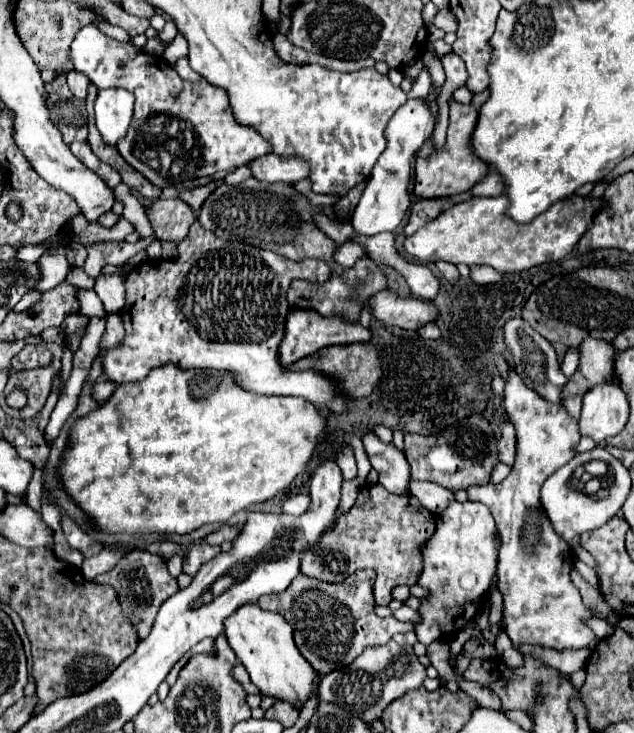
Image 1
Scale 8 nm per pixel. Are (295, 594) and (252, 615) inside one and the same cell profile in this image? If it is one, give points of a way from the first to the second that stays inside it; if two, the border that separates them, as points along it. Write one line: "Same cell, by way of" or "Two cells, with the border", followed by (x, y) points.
Two cells, with the border (257, 604), (263, 610), (273, 611), (284, 616), (284, 619), (292, 626), (296, 647), (308, 660), (308, 663), (318, 672)

